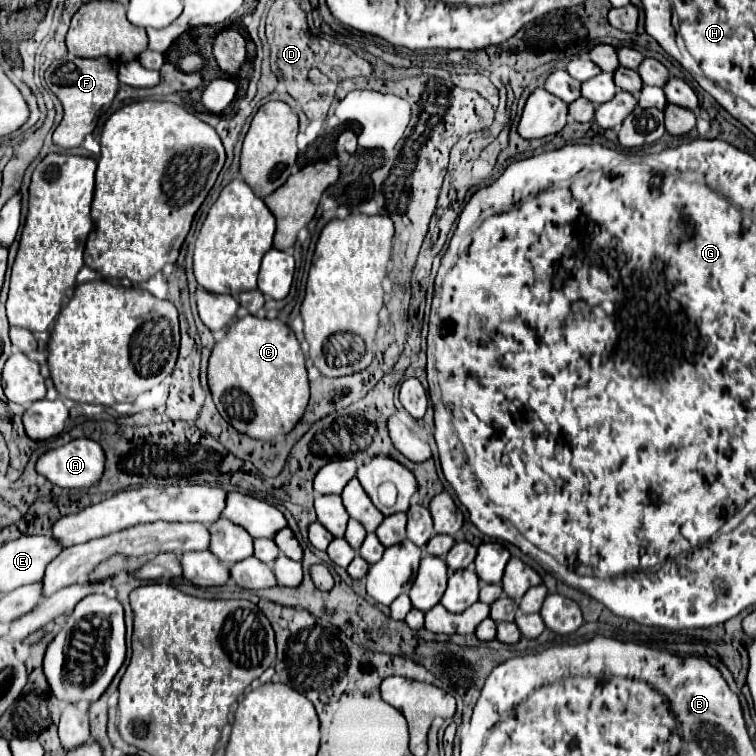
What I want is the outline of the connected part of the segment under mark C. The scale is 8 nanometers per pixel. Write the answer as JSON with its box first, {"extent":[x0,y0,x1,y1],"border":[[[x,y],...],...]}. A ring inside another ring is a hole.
{"extent":[209,315,309,439],"border":[[[247,315],[231,323],[229,333],[215,343],[209,357],[209,389],[221,417],[231,423],[239,433],[245,433],[253,439],[273,439],[275,435],[289,433],[295,423],[303,417],[309,403],[309,379],[305,369],[305,355],[293,333],[293,329],[279,319],[259,319]]]}

